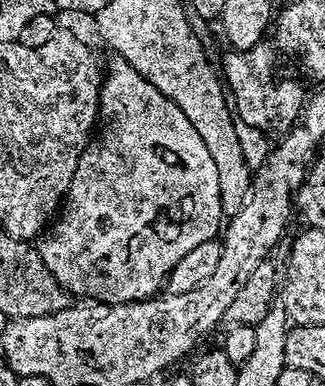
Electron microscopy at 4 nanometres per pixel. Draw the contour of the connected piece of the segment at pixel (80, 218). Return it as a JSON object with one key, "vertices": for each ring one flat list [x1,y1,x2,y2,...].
{"vertices":[[112,58,112,61,107,61,106,71,102,76,100,85,100,115,98,117,98,131,89,139,88,145,82,150,82,158,78,158,78,167,74,170,74,178,70,178,70,186,68,187,67,197,59,209,58,215,51,221,50,227,39,237,38,247,40,249,40,257,46,262,49,270,54,274,57,281,63,284,68,289,69,293,78,295,80,298,87,298,92,302,102,304,129,304,135,300,149,300,150,297,157,295,165,287,168,276,174,270,174,266,178,266,178,262,182,262,182,258,186,258,186,254,190,254,190,250,194,250,194,246,202,246,202,242,210,242,217,239,222,232,222,221,225,219,224,211,222,210,222,202,220,201,220,191,218,190,218,170,214,166,214,158,210,158,210,150,206,150,206,142,202,142,202,137,199,136,198,130,194,130,194,126,190,126,190,118,186,118,186,114,182,114,182,110,176,105,173,100,166,98,166,94,158,91,151,82,146,78,142,78,142,74,138,74,138,70,134,70,134,66,130,66,125,60]]}

